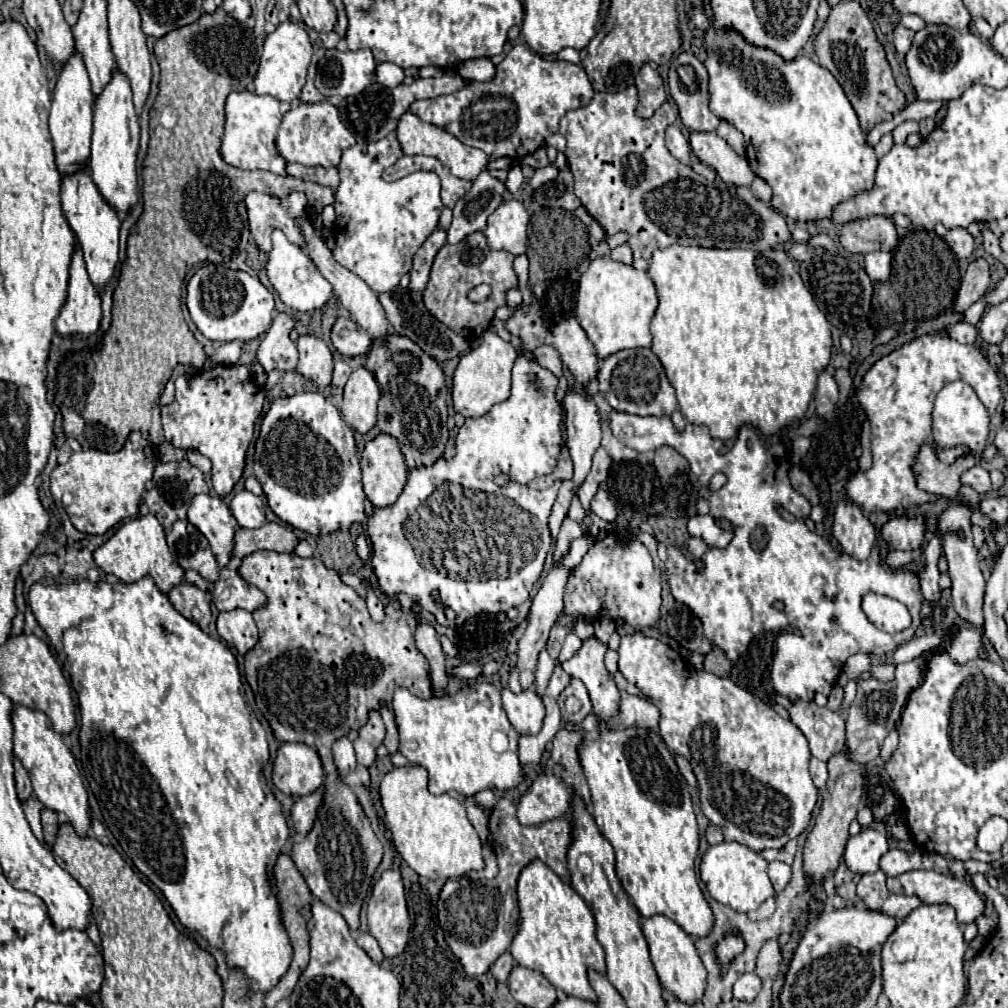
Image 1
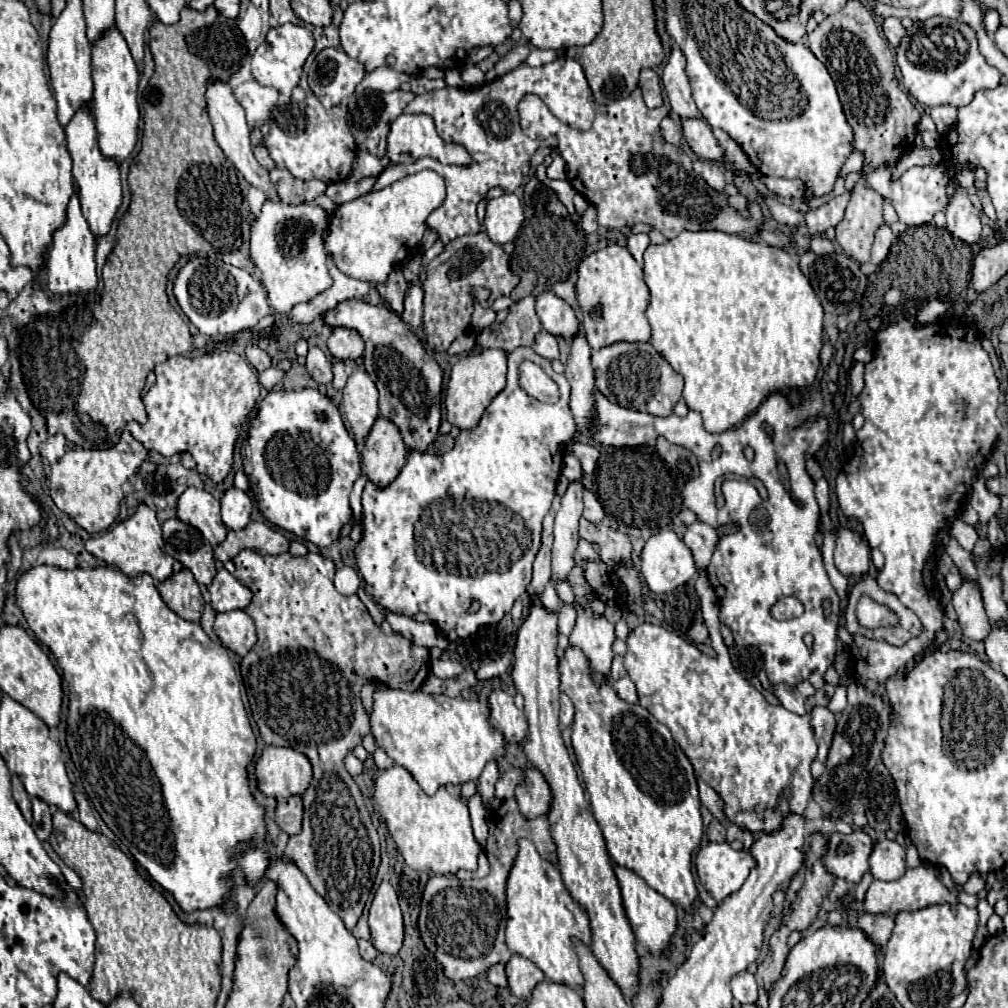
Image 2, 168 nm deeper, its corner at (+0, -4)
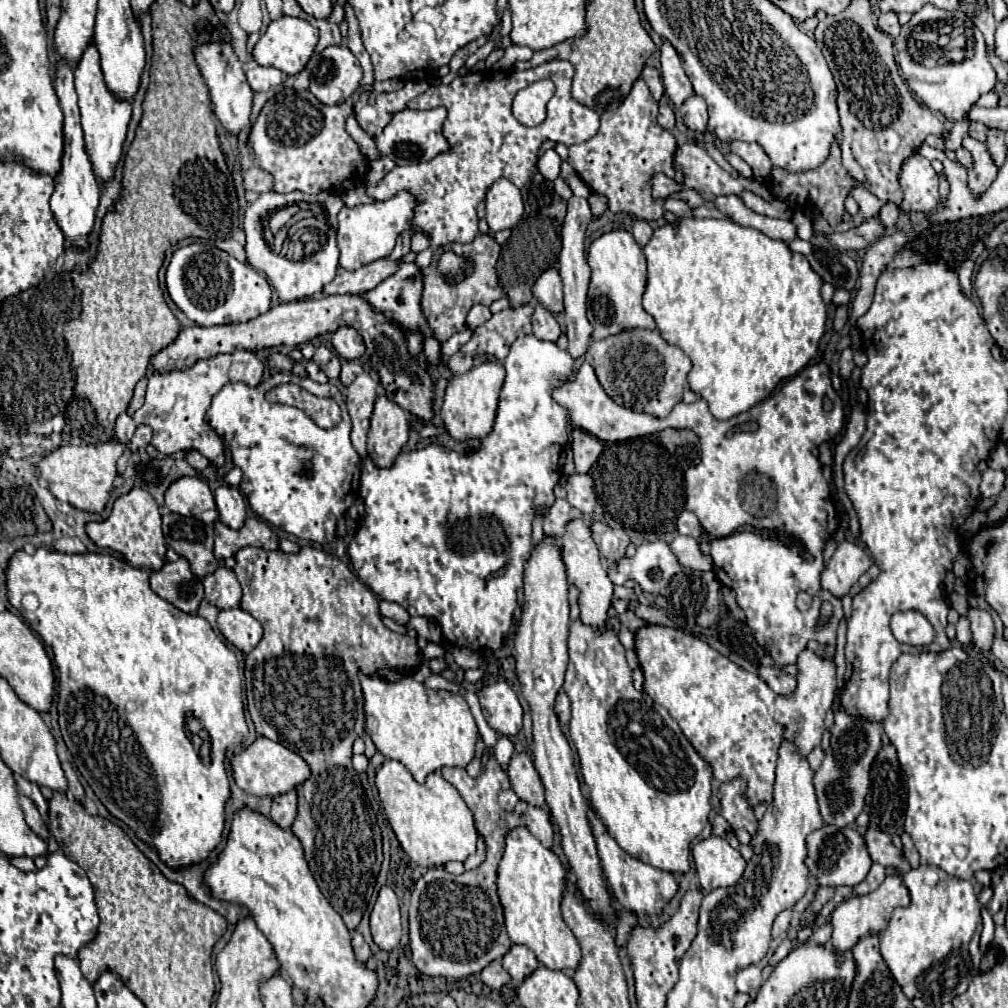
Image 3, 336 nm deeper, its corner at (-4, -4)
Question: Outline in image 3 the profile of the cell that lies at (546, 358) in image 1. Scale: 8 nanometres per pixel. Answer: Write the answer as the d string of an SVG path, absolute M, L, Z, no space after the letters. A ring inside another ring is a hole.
M539 303L535 305L535 313L533 313L533 333L537 339L553 341L553 343L557 343L557 339L561 337L561 327L557 319Z

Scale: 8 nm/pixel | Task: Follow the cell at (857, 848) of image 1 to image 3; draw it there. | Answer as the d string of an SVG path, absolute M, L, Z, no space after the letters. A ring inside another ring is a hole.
M823 825L821 829L813 831L809 837L807 837L807 867L809 867L809 873L813 873L819 881L819 885L831 885L831 887L841 887L841 885L851 885L855 887L857 883L861 883L873 861L869 857L869 851L865 849L865 839L863 835L853 829L853 827L843 827L843 829L837 829L833 825Z

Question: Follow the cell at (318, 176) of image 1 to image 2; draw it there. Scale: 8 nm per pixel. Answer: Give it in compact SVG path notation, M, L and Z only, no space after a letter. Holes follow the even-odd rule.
M271 169L269 177L271 177L271 183L275 185L279 199L285 201L285 203L291 203L291 205L313 201L315 197L319 197L327 189L327 185L323 181L317 181L317 179L297 181L285 169Z

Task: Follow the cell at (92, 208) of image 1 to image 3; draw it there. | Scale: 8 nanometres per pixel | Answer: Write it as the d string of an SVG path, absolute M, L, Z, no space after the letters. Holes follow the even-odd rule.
M91 43L87 51L83 53L83 59L79 61L75 69L75 91L79 95L79 109L81 109L81 127L83 127L83 139L85 149L89 155L89 161L93 165L93 175L97 177L99 185L105 185L113 179L115 167L123 153L123 141L127 135L127 125L131 119L131 107L125 101L117 101L105 87L103 73L99 67L99 53L95 45Z

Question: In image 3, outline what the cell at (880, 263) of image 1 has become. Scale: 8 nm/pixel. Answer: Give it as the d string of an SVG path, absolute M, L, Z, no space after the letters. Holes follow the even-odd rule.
M887 203L887 205L881 209L881 213L879 213L879 221L881 221L883 229L887 229L887 231L895 229L897 217L899 217L899 207L897 207L895 203Z

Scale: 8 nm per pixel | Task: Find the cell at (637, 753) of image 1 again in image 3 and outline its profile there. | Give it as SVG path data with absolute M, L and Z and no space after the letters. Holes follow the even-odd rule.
M581 621L571 623L569 635L569 667L565 673L563 691L571 699L571 739L577 747L583 779L589 787L589 801L609 835L625 849L631 857L645 861L657 869L665 869L673 875L689 871L691 843L701 835L709 811L711 811L711 769L691 747L681 733L679 725L665 707L655 705L653 699L633 689L631 669L625 661L625 649L619 643L613 629L597 631L583 625ZM621 701L621 715L609 717L611 707L615 711Z

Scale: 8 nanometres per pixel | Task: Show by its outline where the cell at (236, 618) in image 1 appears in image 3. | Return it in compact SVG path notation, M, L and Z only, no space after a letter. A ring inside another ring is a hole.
M239 607L221 611L217 617L217 625L223 637L245 655L253 651L253 647L261 641L263 635L261 623Z

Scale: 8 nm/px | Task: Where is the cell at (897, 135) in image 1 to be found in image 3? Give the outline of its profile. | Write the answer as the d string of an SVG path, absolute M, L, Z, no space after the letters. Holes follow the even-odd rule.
M965 135L963 137L963 147L975 159L975 167L969 171L969 177L967 177L969 191L973 193L973 197L981 197L981 193L985 193L985 189L989 189L989 185L995 181L999 169L993 165L993 161L989 157L989 151L987 151L983 141L977 141L977 139Z

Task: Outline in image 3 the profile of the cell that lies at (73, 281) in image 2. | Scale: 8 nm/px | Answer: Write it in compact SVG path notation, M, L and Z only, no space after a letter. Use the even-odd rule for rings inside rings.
M65 61L57 63L57 79L55 79L55 91L65 115L65 153L63 153L63 161L61 161L61 171L55 177L55 191L51 195L51 211L53 217L59 225L59 229L65 235L65 243L71 249L89 249L89 235L93 231L95 225L95 213L97 213L97 205L99 205L99 183L91 171L91 163L89 157L85 153L85 143L83 143L83 131L81 131L81 123L79 123L79 107L77 107L77 93L73 87L73 71L65 65Z

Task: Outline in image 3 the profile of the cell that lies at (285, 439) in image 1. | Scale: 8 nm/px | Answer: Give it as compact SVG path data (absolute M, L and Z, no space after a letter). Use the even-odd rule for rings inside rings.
M289 371L271 375L257 387L247 387L243 383L225 385L213 397L207 421L219 435L223 435L235 467L243 471L241 491L257 515L295 537L311 539L315 543L333 541L339 517L351 507L359 493L361 475L361 459L349 439L351 419L343 395L335 385L301 379ZM279 383L295 383L317 395L327 393L327 397L333 397L343 411L341 423L331 431L323 431L303 411L289 405L269 403L265 393Z

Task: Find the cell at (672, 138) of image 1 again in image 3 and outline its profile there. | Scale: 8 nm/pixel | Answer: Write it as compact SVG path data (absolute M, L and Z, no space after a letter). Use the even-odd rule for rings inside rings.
M661 105L659 107L659 125L663 129L673 129L675 127L675 115L673 115L669 105Z

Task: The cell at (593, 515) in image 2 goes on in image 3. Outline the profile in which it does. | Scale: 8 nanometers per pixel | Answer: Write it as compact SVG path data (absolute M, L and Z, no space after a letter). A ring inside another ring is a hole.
M571 475L565 483L567 491L567 501L573 509L577 509L583 517L591 517L595 505L597 505L597 495L593 491L593 479L589 475Z

